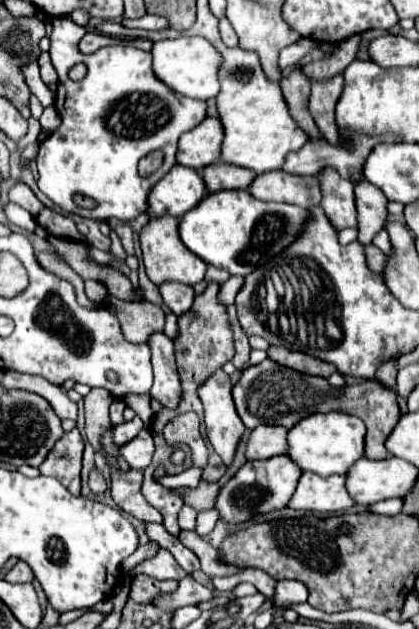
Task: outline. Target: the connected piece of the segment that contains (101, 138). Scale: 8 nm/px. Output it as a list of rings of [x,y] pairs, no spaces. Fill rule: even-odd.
[[[70,16],[52,18],[52,28],[54,30],[50,34],[50,40],[52,40],[50,56],[60,76],[56,100],[62,98],[64,108],[62,108],[62,124],[40,144],[40,152],[36,158],[38,188],[64,212],[80,214],[82,218],[94,218],[94,220],[118,218],[120,222],[130,222],[148,210],[148,194],[152,186],[158,180],[162,180],[168,174],[168,170],[176,164],[180,134],[192,130],[206,118],[206,102],[180,96],[178,92],[170,90],[162,80],[158,80],[152,70],[150,52],[138,50],[130,44],[128,46],[118,44],[118,46],[106,46],[93,54],[84,55],[78,50],[78,40],[86,34],[86,28],[74,24]],[[74,62],[82,62],[88,68],[88,74],[84,76],[82,82],[72,82],[68,78],[68,70],[74,66]],[[152,150],[164,152],[164,166],[160,166],[152,176],[140,178],[138,162],[142,156],[146,156]],[[74,194],[84,194],[94,198],[98,206],[94,210],[82,210],[74,204],[72,200]]]

